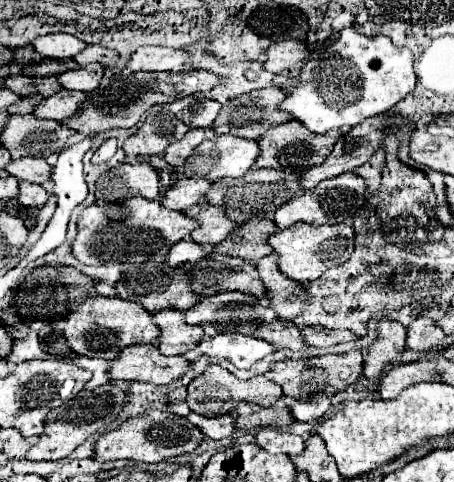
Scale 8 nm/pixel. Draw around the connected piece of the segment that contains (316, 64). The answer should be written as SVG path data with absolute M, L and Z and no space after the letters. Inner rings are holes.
M346 27L338 33L334 45L318 47L316 51L312 51L310 59L304 63L300 71L298 83L290 89L290 95L282 101L280 109L294 115L294 119L302 121L314 133L328 133L330 129L340 129L344 125L354 127L368 117L388 113L414 87L416 87L414 55L410 49L396 47L388 37L382 35L366 37L358 33L354 27Z

